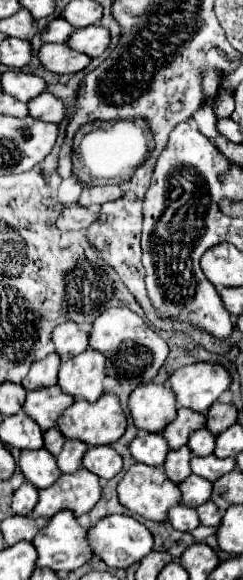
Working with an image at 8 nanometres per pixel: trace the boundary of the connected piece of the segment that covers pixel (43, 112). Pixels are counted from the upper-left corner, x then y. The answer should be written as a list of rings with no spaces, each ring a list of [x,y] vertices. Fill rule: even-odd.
[[[43,92],[35,100],[29,100],[27,106],[29,106],[29,116],[45,120],[45,122],[57,122],[59,124],[67,116],[65,102],[51,92]]]

